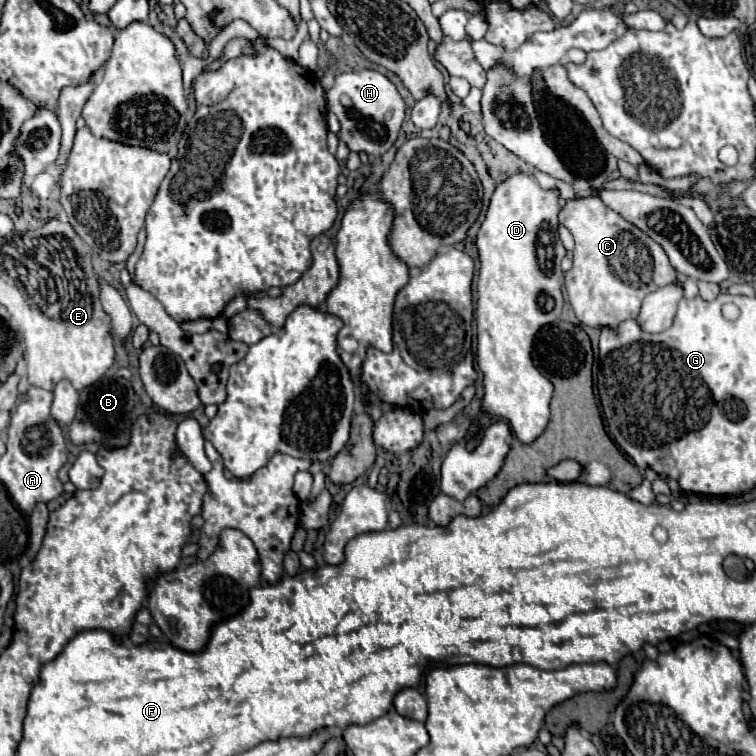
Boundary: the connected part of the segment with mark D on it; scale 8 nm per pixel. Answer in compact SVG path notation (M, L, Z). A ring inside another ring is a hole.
M515 172L501 184L497 184L487 216L477 232L479 250L479 282L477 282L477 360L483 370L485 398L483 410L509 420L517 438L525 444L533 442L545 430L549 422L549 400L553 384L533 366L531 348L537 330L555 322L563 310L561 292L561 260L565 248L559 238L559 190L545 190L525 172Z

